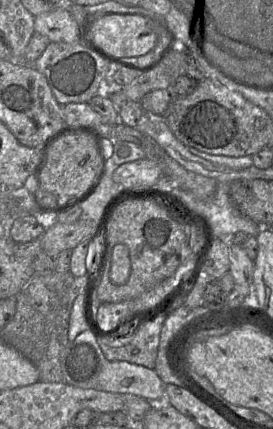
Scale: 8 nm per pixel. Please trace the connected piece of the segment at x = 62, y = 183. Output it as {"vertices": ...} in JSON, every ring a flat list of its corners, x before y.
{"vertices":[[66,134,59,137,48,149,47,159,39,174,39,187,53,193,58,204,70,204,91,192,105,164,100,151,101,140,92,134]]}

